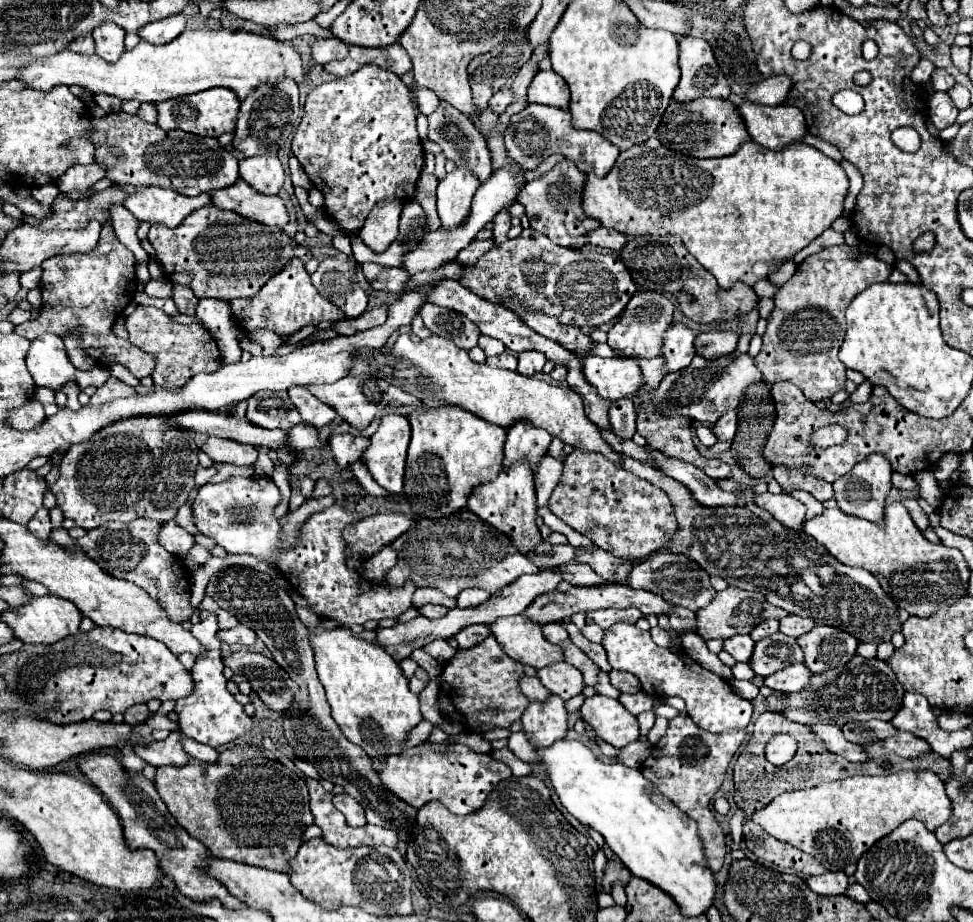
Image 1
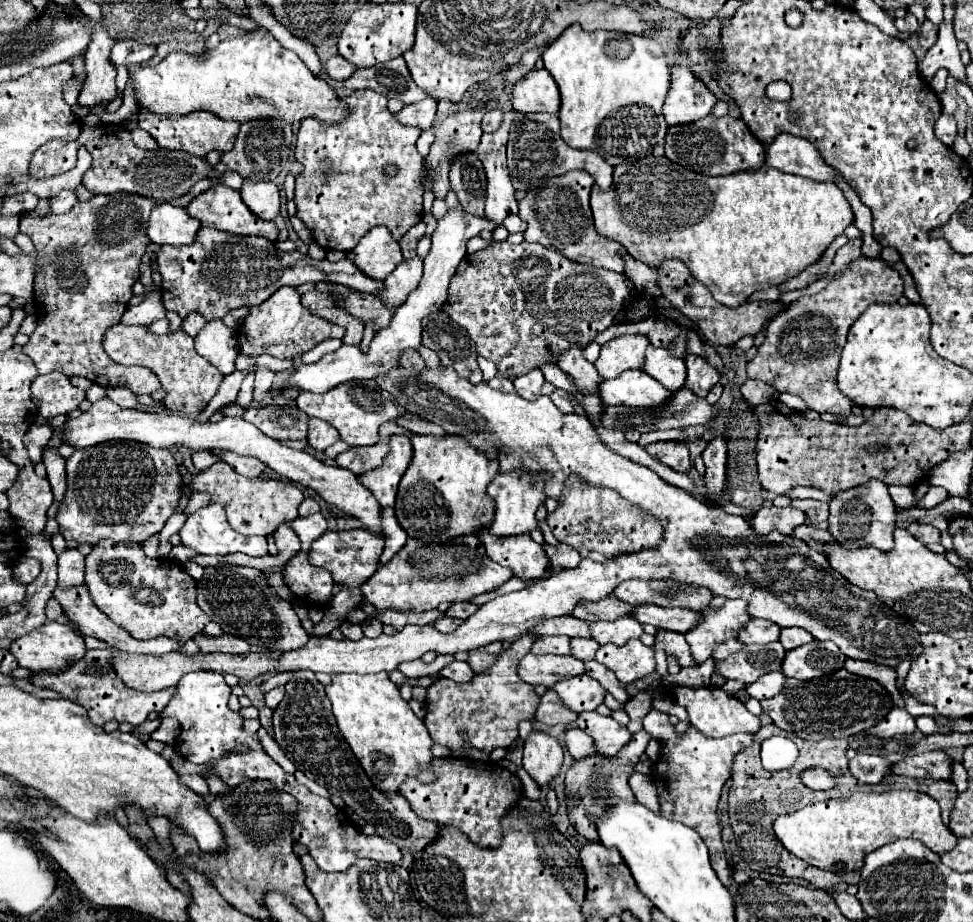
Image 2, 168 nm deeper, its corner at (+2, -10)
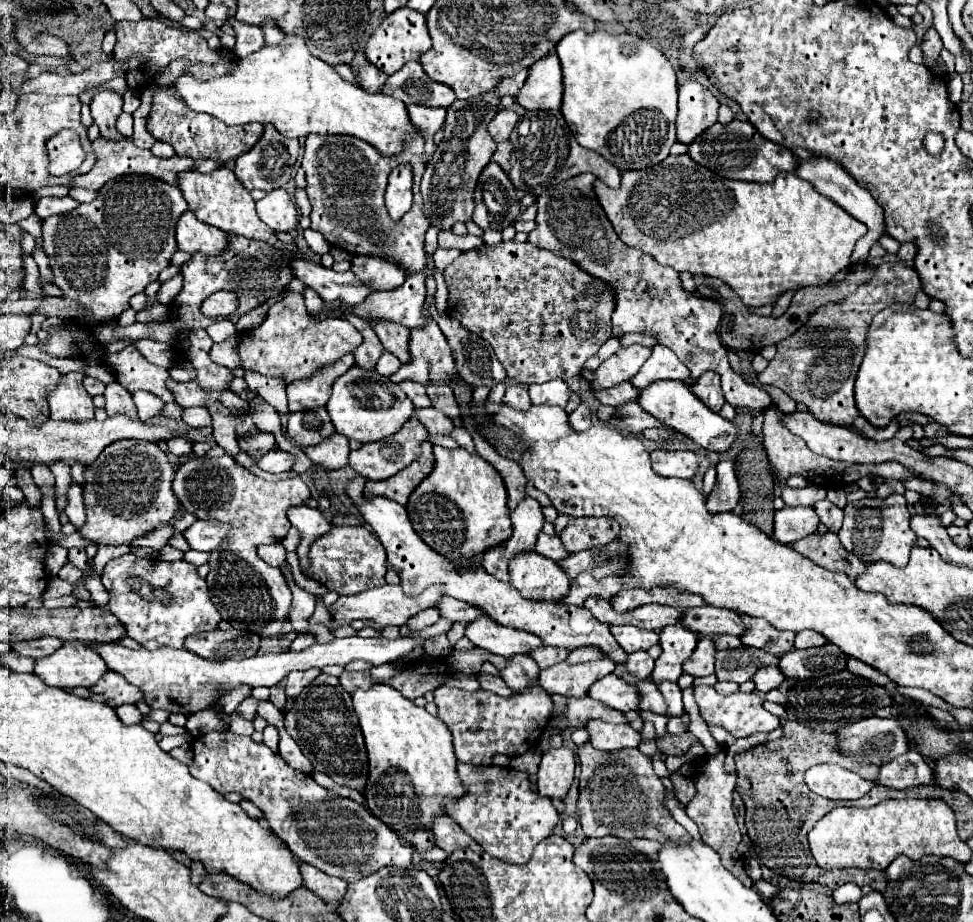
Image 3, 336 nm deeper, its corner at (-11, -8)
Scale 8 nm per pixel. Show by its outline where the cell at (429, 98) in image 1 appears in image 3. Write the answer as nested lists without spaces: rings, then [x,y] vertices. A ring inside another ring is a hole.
[[[409,106],[409,118],[415,122],[415,126],[423,132],[427,132],[427,138],[433,138],[433,134],[443,126],[445,122],[445,108],[427,108],[427,106]]]

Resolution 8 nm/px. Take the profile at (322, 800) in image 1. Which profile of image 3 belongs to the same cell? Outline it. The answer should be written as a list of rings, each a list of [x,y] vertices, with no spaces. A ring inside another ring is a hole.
[[[223,730],[197,738],[193,743],[189,772],[221,794],[239,792],[243,798],[251,800],[263,810],[269,828],[301,862],[311,864],[329,876],[357,882],[379,868],[407,868],[411,864],[411,850],[403,846],[397,834],[363,804],[341,798],[319,786],[309,774],[293,770],[277,752],[263,744],[255,744],[247,736],[235,736],[229,730]]]

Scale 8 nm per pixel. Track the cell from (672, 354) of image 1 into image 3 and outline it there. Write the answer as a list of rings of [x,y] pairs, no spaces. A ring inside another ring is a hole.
[[[657,344],[649,356],[649,360],[645,362],[645,366],[635,374],[635,378],[631,378],[631,384],[637,388],[637,390],[643,390],[647,388],[651,382],[657,382],[657,380],[689,380],[689,370],[687,366],[683,366],[683,362],[677,360],[677,356]]]

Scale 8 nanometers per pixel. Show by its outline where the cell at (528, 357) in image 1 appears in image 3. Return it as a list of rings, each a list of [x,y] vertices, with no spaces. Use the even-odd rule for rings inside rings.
[[[549,380],[545,384],[531,384],[529,398],[531,404],[549,404],[549,406],[565,406],[569,402],[569,386],[563,380]]]

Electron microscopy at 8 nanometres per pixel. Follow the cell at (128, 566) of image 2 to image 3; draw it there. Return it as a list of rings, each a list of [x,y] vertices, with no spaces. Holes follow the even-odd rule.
[[[129,552],[105,566],[101,582],[111,594],[109,612],[125,624],[127,636],[147,650],[161,646],[183,648],[187,636],[215,630],[221,622],[221,616],[207,594],[205,580],[197,576],[197,568],[187,560],[147,560]]]

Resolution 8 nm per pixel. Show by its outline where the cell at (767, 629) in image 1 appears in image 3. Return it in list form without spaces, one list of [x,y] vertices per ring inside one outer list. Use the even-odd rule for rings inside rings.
[[[741,616],[743,624],[747,626],[747,634],[741,636],[741,642],[751,648],[761,648],[761,650],[771,650],[771,654],[787,654],[793,650],[793,632],[781,632],[763,618],[751,618],[751,616]]]

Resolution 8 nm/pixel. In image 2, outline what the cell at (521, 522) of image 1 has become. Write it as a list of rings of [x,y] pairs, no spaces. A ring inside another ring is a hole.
[[[484,526],[478,530],[478,536],[480,536],[482,544],[486,546],[486,554],[494,562],[510,568],[514,572],[514,576],[518,576],[522,580],[540,578],[550,566],[544,548],[540,544],[536,544],[530,538],[530,534],[492,536],[490,530]]]

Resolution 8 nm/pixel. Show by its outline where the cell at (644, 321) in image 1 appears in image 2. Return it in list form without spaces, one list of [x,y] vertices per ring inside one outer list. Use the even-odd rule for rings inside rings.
[[[644,334],[618,336],[602,346],[600,358],[594,366],[602,378],[616,378],[624,370],[640,368],[646,362],[644,352],[648,346],[650,340]]]

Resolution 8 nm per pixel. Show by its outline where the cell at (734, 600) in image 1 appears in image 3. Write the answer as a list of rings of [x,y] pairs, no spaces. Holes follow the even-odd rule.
[[[703,638],[697,642],[697,648],[691,654],[691,660],[683,664],[683,672],[691,674],[693,678],[709,676],[713,674],[713,662],[715,662],[715,646],[709,638]]]

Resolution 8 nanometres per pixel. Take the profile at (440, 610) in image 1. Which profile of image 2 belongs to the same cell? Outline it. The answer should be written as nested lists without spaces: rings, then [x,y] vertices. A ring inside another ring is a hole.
[[[444,616],[444,618],[438,618],[432,626],[434,626],[438,632],[452,632],[454,628],[458,628],[458,624],[460,624],[458,618],[448,618],[448,616]]]

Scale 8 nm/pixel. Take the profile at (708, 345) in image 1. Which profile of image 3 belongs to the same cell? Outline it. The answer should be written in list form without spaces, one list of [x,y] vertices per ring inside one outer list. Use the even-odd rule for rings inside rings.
[[[705,372],[691,388],[691,392],[703,402],[707,404],[711,410],[719,412],[725,404],[723,392],[721,392],[721,384],[719,384],[719,376],[715,372]]]

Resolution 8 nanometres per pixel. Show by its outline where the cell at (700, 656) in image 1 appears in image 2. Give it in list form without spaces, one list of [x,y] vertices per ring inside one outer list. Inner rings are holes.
[[[658,630],[656,634],[656,644],[654,648],[662,648],[666,654],[674,654],[678,656],[678,662],[682,668],[686,666],[696,666],[692,652],[684,640],[684,634],[680,632],[666,632],[666,630]]]

